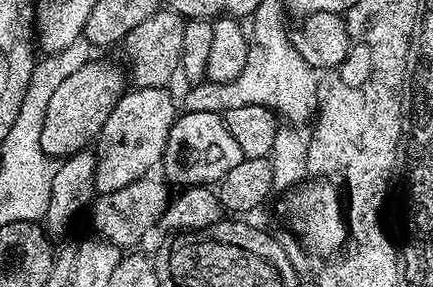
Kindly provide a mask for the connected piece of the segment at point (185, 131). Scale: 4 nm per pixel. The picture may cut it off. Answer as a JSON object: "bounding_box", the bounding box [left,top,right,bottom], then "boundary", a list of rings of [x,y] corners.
{"bounding_box":[161,111,245,187],"boundary":[[[195,111],[194,113],[182,112],[169,129],[165,153],[161,156],[161,165],[170,182],[177,187],[188,187],[190,185],[216,186],[227,175],[227,171],[232,171],[234,167],[239,167],[239,163],[245,160],[243,151],[239,151],[239,143],[231,136],[231,131],[227,131],[225,118],[219,113],[208,113],[207,111]]]}

